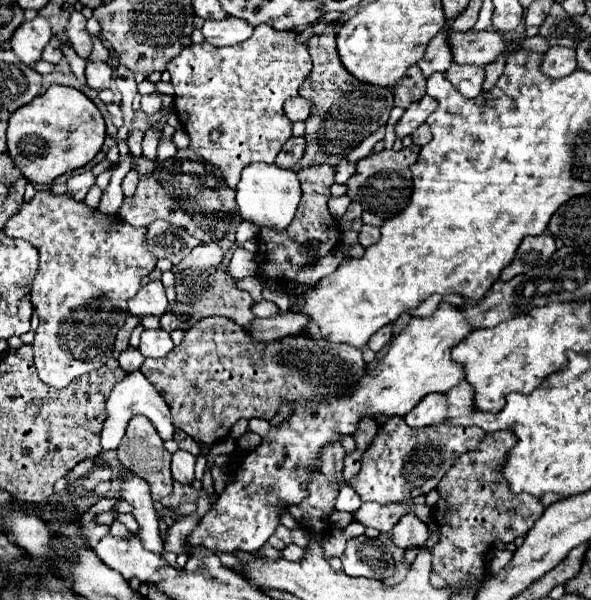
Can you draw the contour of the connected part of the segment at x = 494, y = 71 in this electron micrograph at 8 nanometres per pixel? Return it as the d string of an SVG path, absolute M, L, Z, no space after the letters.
M500 55L497 61L489 64L490 66L486 66L485 68L485 80L482 85L482 91L487 92L493 88L493 86L497 83L499 77L503 74L505 59Z

